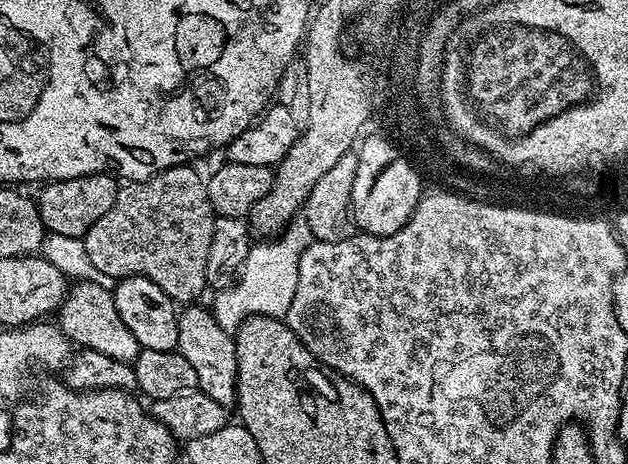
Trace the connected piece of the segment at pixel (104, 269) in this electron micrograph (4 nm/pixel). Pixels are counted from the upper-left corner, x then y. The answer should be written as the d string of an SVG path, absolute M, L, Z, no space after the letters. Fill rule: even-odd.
M183 165L164 169L147 179L126 181L119 186L112 209L92 225L86 234L88 258L100 273L108 273L114 280L127 279L130 275L143 275L156 281L175 304L186 305L202 290L207 290L208 248L212 246L212 225L216 218L214 207L206 192L206 179L193 171L193 166Z

